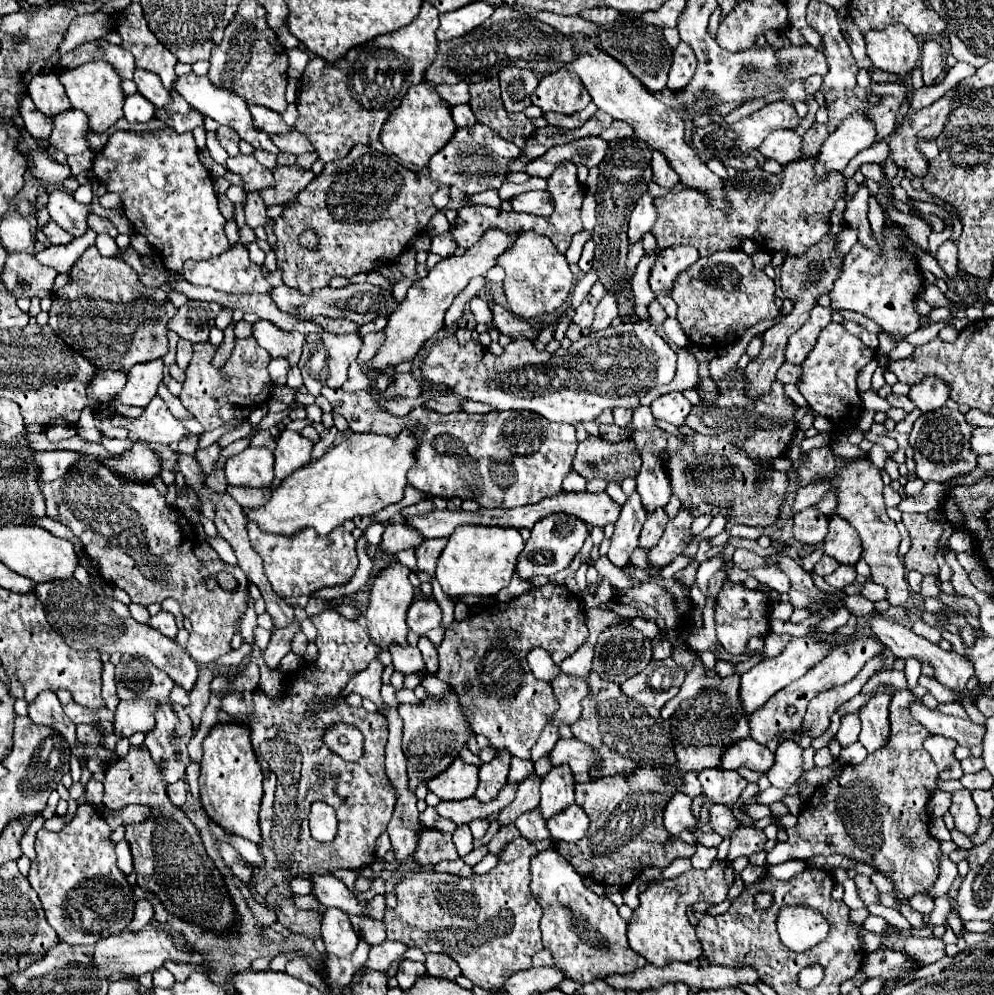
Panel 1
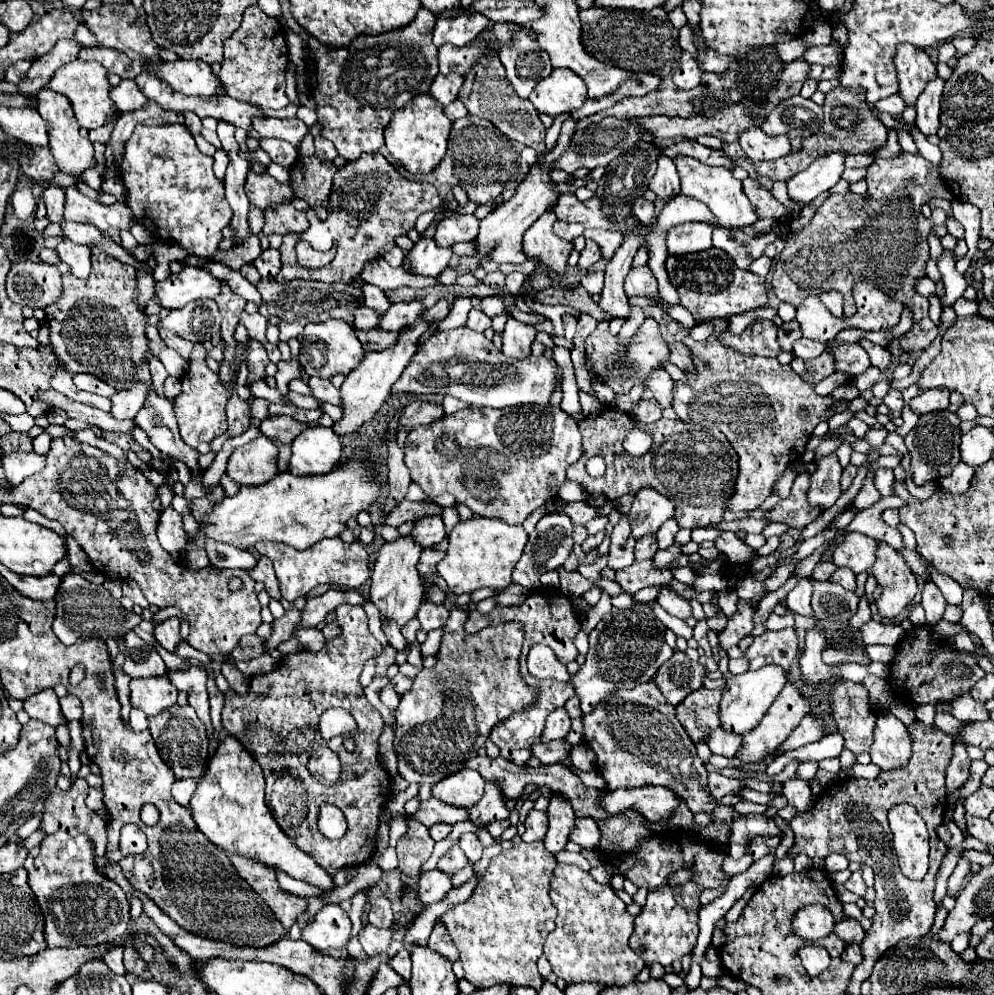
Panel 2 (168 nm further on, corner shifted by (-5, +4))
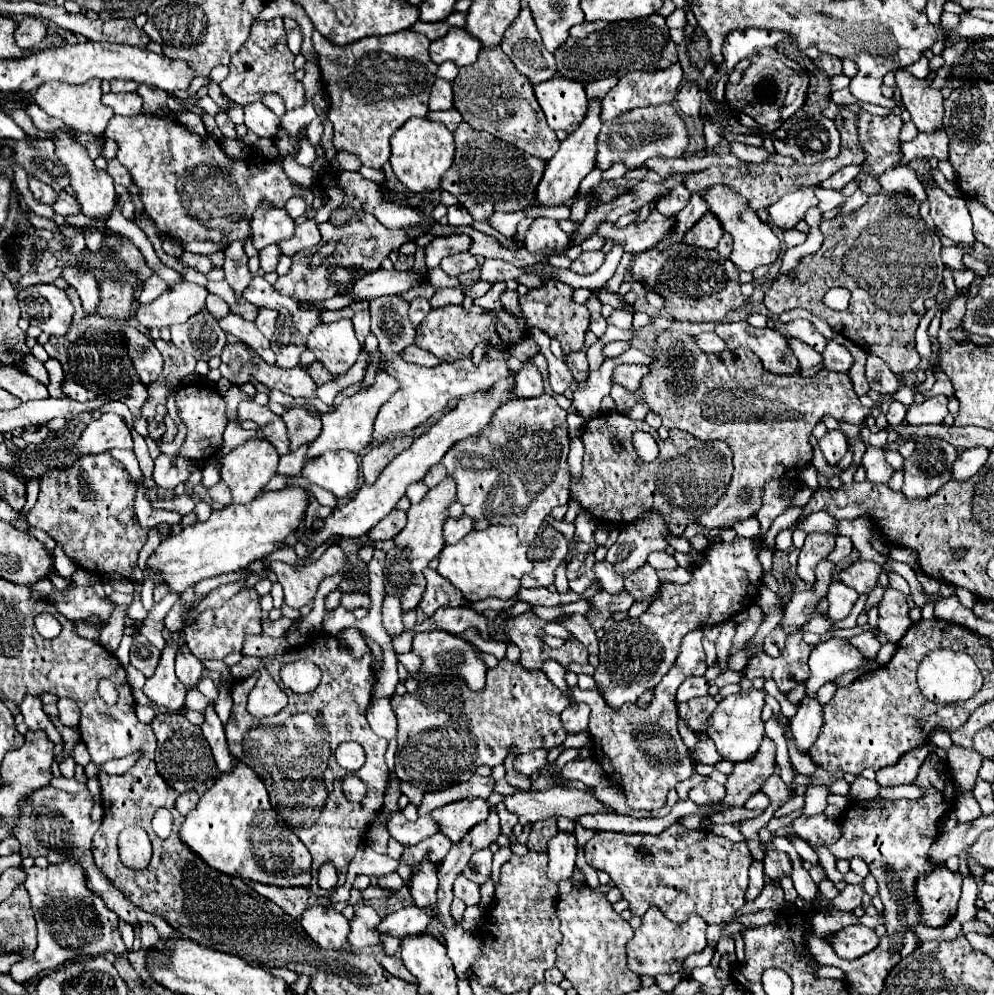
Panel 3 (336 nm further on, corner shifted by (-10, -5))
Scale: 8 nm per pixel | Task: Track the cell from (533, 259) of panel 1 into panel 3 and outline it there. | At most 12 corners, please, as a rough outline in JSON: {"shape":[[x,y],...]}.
{"shape":[[537,218],[525,236],[531,254],[561,254],[571,244],[555,220]]}

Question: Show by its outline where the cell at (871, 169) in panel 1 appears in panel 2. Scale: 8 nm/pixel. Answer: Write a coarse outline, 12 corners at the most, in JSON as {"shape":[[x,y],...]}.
{"shape":[[846,155],[846,167],[868,167],[872,155]]}

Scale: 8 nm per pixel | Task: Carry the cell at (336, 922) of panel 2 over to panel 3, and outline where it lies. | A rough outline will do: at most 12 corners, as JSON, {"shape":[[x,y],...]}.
{"shape":[[307,908],[301,926],[319,948],[347,944],[349,920],[339,910]]}

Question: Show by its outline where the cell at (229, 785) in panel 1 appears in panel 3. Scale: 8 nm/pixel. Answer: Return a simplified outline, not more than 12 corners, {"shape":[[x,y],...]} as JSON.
{"shape":[[243,762],[179,834],[211,868],[309,888],[309,850]]}

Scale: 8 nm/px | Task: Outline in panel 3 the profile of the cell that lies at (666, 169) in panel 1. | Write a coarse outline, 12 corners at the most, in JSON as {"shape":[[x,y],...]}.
{"shape":[[677,186],[657,200],[657,210],[675,216],[687,206],[691,192]]}

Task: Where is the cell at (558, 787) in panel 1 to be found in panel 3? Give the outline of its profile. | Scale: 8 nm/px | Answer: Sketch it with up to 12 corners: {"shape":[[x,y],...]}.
{"shape":[[557,832],[549,844],[549,870],[553,882],[573,874],[577,838]]}

